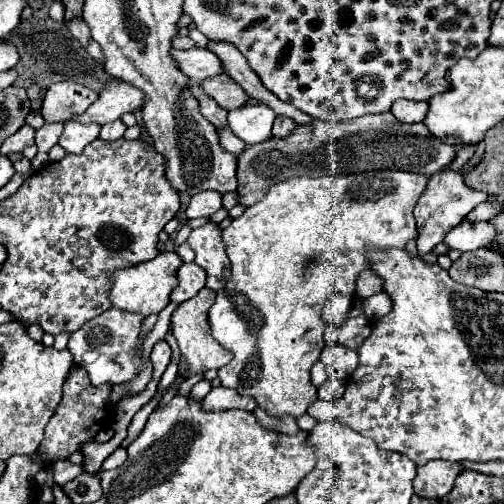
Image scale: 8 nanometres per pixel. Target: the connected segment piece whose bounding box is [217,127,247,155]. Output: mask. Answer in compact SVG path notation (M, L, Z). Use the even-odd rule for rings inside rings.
M219 127L219 129L217 129L217 135L219 135L219 143L221 143L221 147L223 147L225 151L233 153L233 155L241 153L241 151L247 147L239 137L235 137L235 135L231 133L229 127Z

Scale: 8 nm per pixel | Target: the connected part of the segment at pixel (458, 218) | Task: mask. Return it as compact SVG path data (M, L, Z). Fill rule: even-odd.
M443 169L441 173L435 173L429 179L427 191L423 193L423 197L417 201L415 205L415 219L417 219L417 229L419 229L419 237L417 237L417 251L421 255L429 253L437 243L441 243L445 239L445 235L459 225L467 213L471 213L477 205L486 202L488 196L482 191L469 189L463 183L463 177L459 173L451 173L447 169Z

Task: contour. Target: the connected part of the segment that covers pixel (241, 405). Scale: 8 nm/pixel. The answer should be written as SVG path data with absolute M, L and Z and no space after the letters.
M213 387L201 403L203 403L205 411L225 411L225 409L247 409L247 411L253 411L257 407L253 397L237 395L235 391L225 389L225 387Z

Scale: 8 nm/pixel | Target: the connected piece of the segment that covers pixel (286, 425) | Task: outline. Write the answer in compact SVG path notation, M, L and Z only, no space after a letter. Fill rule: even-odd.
M259 407L255 409L255 417L265 429L271 429L271 431L281 431L281 433L293 435L299 429L295 423L295 417L271 417L271 415L267 415L267 411L263 411Z

